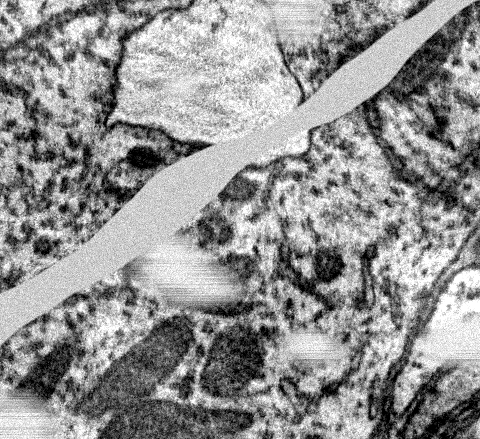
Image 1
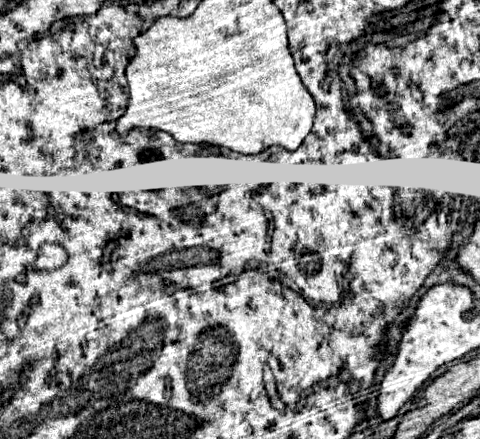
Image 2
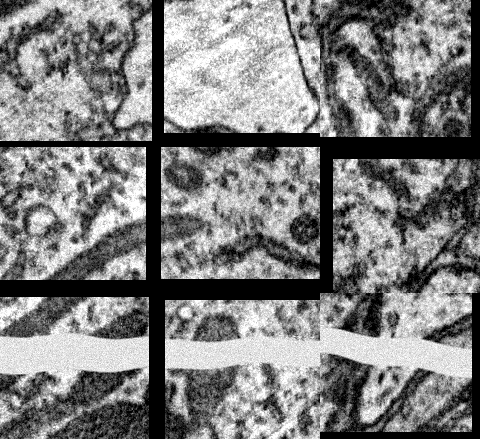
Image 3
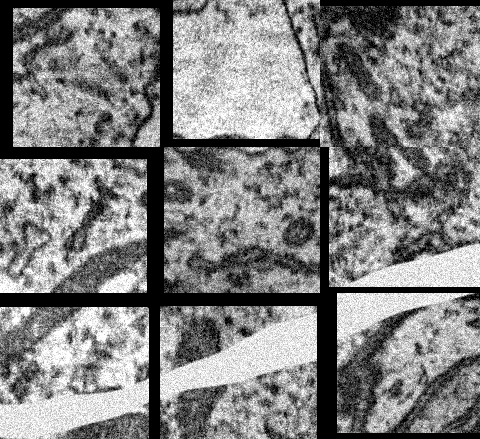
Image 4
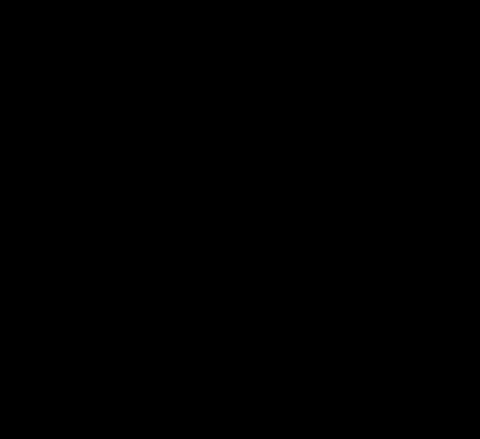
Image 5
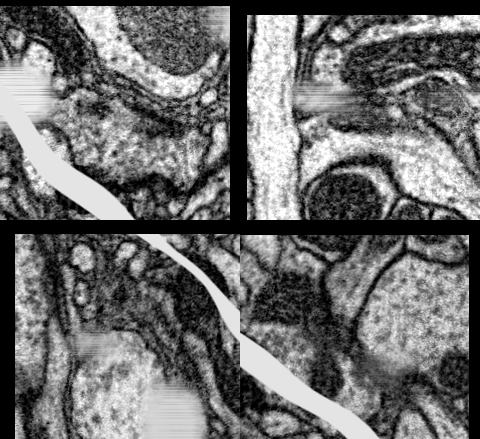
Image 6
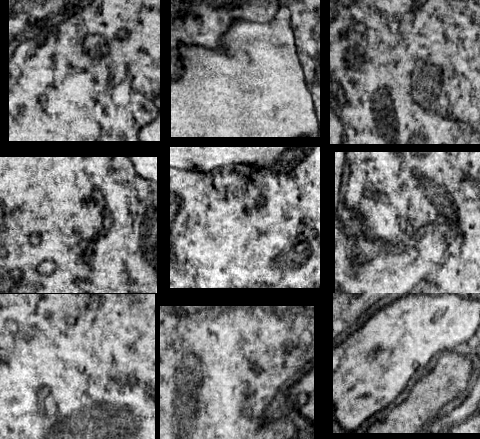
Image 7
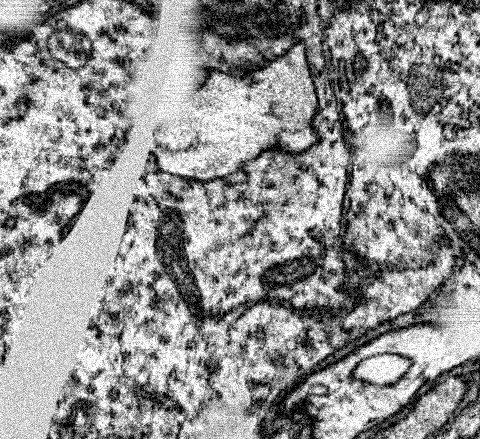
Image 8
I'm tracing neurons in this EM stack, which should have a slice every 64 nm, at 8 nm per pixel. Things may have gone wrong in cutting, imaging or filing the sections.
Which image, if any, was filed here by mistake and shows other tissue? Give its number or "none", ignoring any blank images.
6

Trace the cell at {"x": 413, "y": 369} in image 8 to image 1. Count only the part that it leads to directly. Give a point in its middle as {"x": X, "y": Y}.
{"x": 467, "y": 313}

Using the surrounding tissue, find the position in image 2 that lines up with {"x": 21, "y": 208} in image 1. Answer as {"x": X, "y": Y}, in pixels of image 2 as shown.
{"x": 24, "y": 216}

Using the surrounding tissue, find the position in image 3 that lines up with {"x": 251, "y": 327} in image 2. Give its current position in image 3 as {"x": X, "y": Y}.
{"x": 257, "y": 312}

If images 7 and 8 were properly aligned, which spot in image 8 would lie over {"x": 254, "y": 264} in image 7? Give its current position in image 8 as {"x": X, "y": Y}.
{"x": 260, "y": 275}

